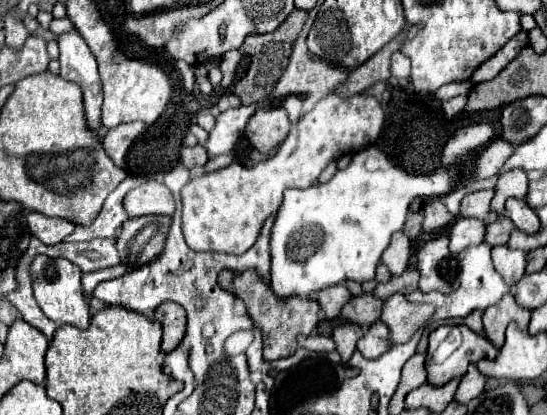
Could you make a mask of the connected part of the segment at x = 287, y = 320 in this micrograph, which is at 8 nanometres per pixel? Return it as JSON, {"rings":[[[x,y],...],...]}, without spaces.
{"rings":[[[221,271],[219,273],[219,287],[225,291],[231,291],[235,297],[239,297],[247,313],[253,321],[253,325],[261,331],[263,335],[263,359],[265,361],[275,361],[283,357],[291,357],[297,351],[297,335],[311,335],[311,331],[319,323],[319,303],[313,299],[277,299],[273,291],[269,291],[269,285],[257,277],[255,271],[245,271],[245,273],[231,273],[231,271]]]}

